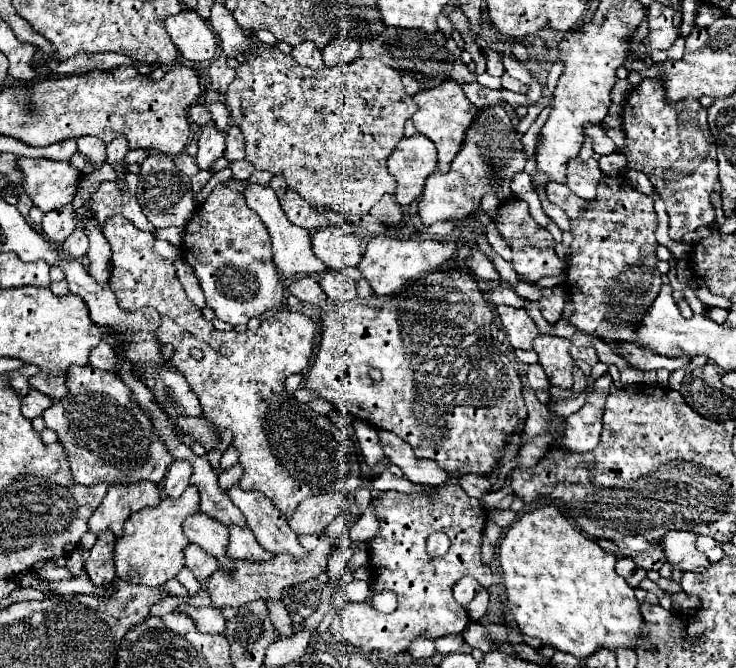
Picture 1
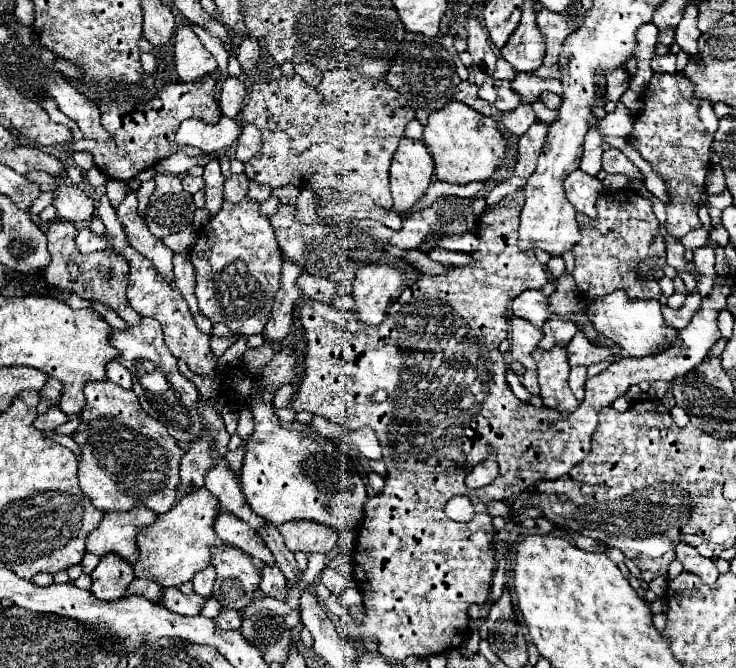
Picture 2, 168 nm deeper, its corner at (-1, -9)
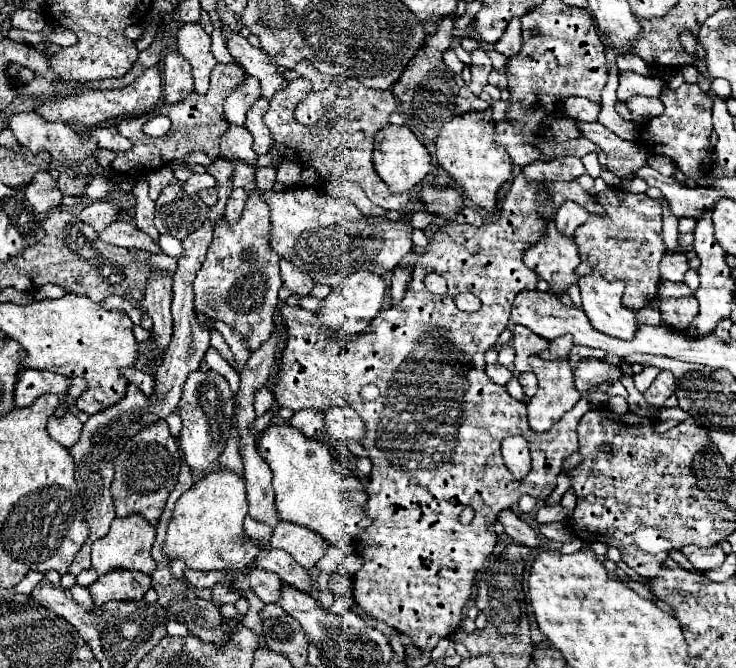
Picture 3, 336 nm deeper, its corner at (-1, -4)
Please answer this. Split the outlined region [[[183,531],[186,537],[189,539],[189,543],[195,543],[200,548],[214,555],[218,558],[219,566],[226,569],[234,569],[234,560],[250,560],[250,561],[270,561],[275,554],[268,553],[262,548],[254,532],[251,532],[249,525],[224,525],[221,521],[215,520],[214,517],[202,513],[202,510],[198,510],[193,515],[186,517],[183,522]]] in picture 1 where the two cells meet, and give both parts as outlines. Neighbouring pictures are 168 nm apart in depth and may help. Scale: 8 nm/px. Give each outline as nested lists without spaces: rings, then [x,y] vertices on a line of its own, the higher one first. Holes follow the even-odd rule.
[[[198,510],[186,517],[182,527],[189,543],[195,543],[207,553],[218,558],[219,566],[234,569],[234,560],[226,555],[227,525],[202,513],[202,510]]]
[[[249,525],[227,526],[226,555],[233,560],[270,561],[275,554],[268,553],[262,548]]]

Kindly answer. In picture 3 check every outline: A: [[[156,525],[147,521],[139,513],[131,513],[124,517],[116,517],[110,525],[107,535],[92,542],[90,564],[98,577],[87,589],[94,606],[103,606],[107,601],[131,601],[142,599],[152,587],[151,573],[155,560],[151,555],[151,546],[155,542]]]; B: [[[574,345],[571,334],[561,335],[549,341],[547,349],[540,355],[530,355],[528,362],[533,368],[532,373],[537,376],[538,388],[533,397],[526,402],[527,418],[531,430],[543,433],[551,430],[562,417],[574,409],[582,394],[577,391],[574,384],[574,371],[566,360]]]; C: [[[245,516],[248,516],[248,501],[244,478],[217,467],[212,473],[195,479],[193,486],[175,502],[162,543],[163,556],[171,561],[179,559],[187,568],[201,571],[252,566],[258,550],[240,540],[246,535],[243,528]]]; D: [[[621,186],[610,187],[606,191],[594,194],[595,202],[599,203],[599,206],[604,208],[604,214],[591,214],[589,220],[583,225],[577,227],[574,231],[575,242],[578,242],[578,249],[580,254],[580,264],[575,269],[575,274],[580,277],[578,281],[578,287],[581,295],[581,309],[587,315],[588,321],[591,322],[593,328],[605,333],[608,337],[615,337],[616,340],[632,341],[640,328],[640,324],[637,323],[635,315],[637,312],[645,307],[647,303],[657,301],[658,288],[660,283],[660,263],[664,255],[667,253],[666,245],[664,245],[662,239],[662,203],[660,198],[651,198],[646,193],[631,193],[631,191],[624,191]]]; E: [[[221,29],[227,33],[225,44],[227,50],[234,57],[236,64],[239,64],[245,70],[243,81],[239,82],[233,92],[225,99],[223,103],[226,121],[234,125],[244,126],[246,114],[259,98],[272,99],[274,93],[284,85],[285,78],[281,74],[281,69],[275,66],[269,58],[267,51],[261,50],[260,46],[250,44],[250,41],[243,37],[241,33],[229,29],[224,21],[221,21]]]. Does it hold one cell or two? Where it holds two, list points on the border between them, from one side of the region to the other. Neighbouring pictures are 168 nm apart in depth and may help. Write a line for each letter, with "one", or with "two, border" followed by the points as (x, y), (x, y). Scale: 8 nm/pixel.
A: two, border (98, 576), (112, 568), (127, 568), (145, 572), (150, 576)
B: two, border (539, 356), (549, 360), (565, 359)
C: one
D: two, border (580, 277), (597, 270), (604, 279), (620, 279), (624, 284), (622, 302), (637, 311)
E: two, border (246, 74), (253, 76), (258, 81), (261, 97)

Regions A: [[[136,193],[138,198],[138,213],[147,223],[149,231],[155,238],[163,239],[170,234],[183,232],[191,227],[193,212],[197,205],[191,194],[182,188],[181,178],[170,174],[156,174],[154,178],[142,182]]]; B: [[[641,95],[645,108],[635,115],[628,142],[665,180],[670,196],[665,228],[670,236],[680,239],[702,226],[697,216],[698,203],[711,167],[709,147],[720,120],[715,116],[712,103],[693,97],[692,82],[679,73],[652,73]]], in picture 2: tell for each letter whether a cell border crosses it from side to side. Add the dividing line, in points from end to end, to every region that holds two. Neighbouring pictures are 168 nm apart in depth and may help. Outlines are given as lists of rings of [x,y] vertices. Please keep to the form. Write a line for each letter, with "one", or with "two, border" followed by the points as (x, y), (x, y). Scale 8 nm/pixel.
A: two, border (154, 178), (155, 186), (142, 214)
B: one

